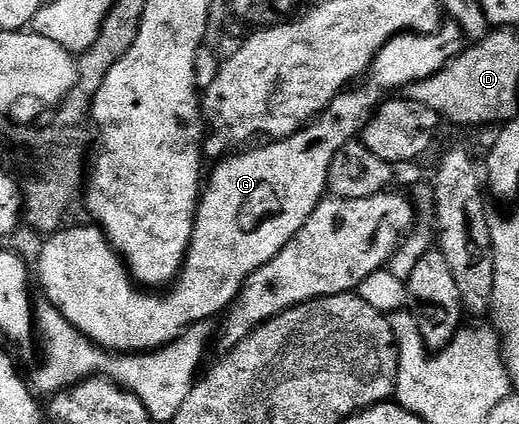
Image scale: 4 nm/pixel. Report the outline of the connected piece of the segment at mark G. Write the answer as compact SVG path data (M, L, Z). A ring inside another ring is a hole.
M449 21L443 22L441 28L432 35L407 33L392 37L382 46L380 53L376 53L374 64L364 82L358 85L363 87L355 86L337 95L317 119L295 131L287 139L254 145L249 149L227 154L221 161L215 162L214 172L211 175L209 172L198 200L198 216L194 218L190 248L182 262L182 270L169 289L161 293L139 289L121 255L107 241L101 227L67 226L49 236L41 244L36 256L36 279L37 282L38 279L42 282L45 300L56 305L56 309L64 313L66 320L76 329L80 329L80 333L84 333L84 337L88 337L90 342L111 353L157 351L158 348L167 347L169 343L176 341L194 323L214 319L218 314L221 316L246 284L246 278L256 273L256 269L268 265L268 261L272 261L272 257L276 257L276 253L280 253L280 249L284 249L284 245L288 245L288 241L292 241L292 237L296 237L296 233L304 229L304 221L312 217L312 213L327 194L326 182L336 153L340 153L344 145L359 138L363 124L377 111L378 104L387 98L388 93L401 92L416 81L424 81L440 73L440 69L444 69L448 61L466 50L467 46L468 40L460 25Z

